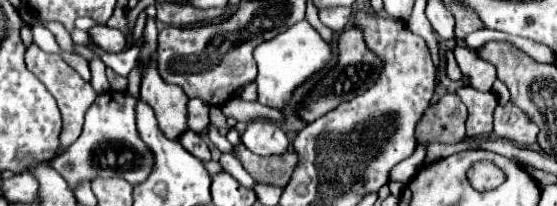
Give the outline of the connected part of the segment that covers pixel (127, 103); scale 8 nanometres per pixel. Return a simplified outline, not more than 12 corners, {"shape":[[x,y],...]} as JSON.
{"shape":[[127,92],[97,96],[83,132],[53,158],[81,180],[147,180],[151,152]]}

